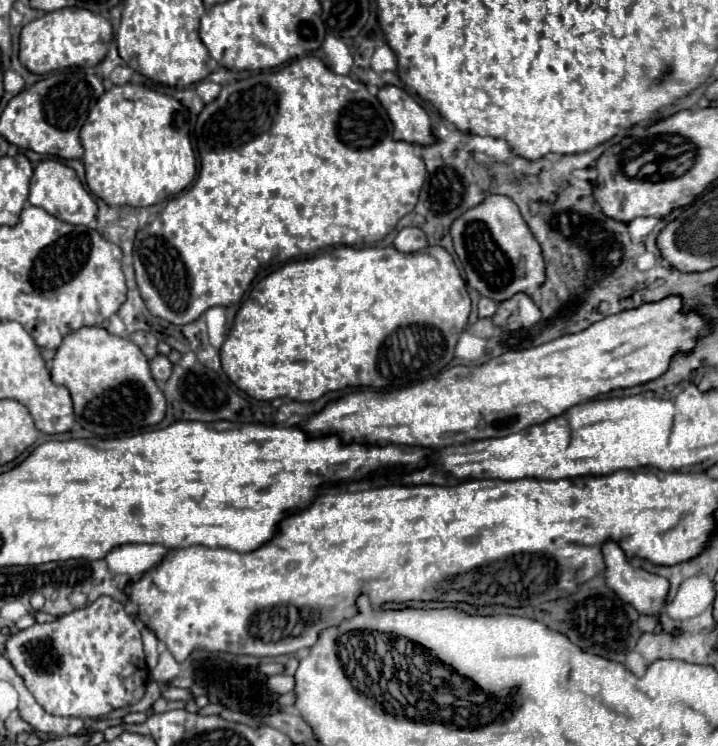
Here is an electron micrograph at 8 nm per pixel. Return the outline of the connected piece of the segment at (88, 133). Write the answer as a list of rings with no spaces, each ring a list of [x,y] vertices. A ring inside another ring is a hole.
[[[141,84],[114,86],[104,92],[82,126],[86,184],[108,206],[152,206],[182,192],[196,176],[196,156],[188,138],[188,110],[172,96]]]

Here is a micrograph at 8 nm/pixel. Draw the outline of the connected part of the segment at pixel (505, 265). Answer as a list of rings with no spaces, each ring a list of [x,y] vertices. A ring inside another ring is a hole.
[[[490,196],[484,204],[464,212],[464,216],[452,224],[450,234],[454,250],[464,266],[466,282],[480,296],[500,304],[518,292],[532,296],[544,284],[546,274],[540,244],[510,198]]]

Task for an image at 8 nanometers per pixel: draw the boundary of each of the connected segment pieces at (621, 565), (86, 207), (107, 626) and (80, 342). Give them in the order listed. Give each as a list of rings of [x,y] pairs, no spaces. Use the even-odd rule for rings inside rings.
[[[608,540],[602,544],[602,554],[604,554],[604,564],[606,564],[604,578],[606,578],[608,588],[612,588],[622,600],[628,600],[628,604],[632,604],[640,614],[658,614],[660,608],[666,604],[668,580],[664,580],[662,576],[650,574],[644,568],[632,566],[630,558],[614,540]]]
[[[48,158],[42,160],[36,168],[34,168],[34,176],[30,180],[30,198],[28,202],[32,206],[44,208],[46,212],[50,212],[52,216],[68,222],[68,224],[90,224],[96,218],[98,206],[92,200],[90,192],[80,184],[76,172],[64,164],[60,164],[58,159]]]
[[[110,596],[54,622],[34,624],[6,640],[6,658],[22,676],[36,702],[54,716],[100,718],[108,712],[142,700],[150,682],[142,650],[142,636],[124,606]]]
[[[82,326],[78,330],[68,332],[62,344],[58,346],[56,356],[52,358],[50,374],[54,384],[66,386],[70,390],[70,396],[74,400],[76,422],[100,438],[134,436],[136,432],[144,432],[148,426],[154,426],[164,418],[166,398],[152,380],[146,356],[140,352],[140,348],[136,348],[132,340],[114,336],[102,326]]]

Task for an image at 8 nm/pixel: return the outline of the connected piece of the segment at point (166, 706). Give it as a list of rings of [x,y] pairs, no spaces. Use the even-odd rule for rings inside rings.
[[[160,698],[158,702],[154,702],[154,712],[168,712],[168,710],[174,710],[174,708],[184,708],[186,706],[186,702],[182,702],[182,700],[176,700],[176,702],[172,702],[172,700],[166,700],[166,698]]]

